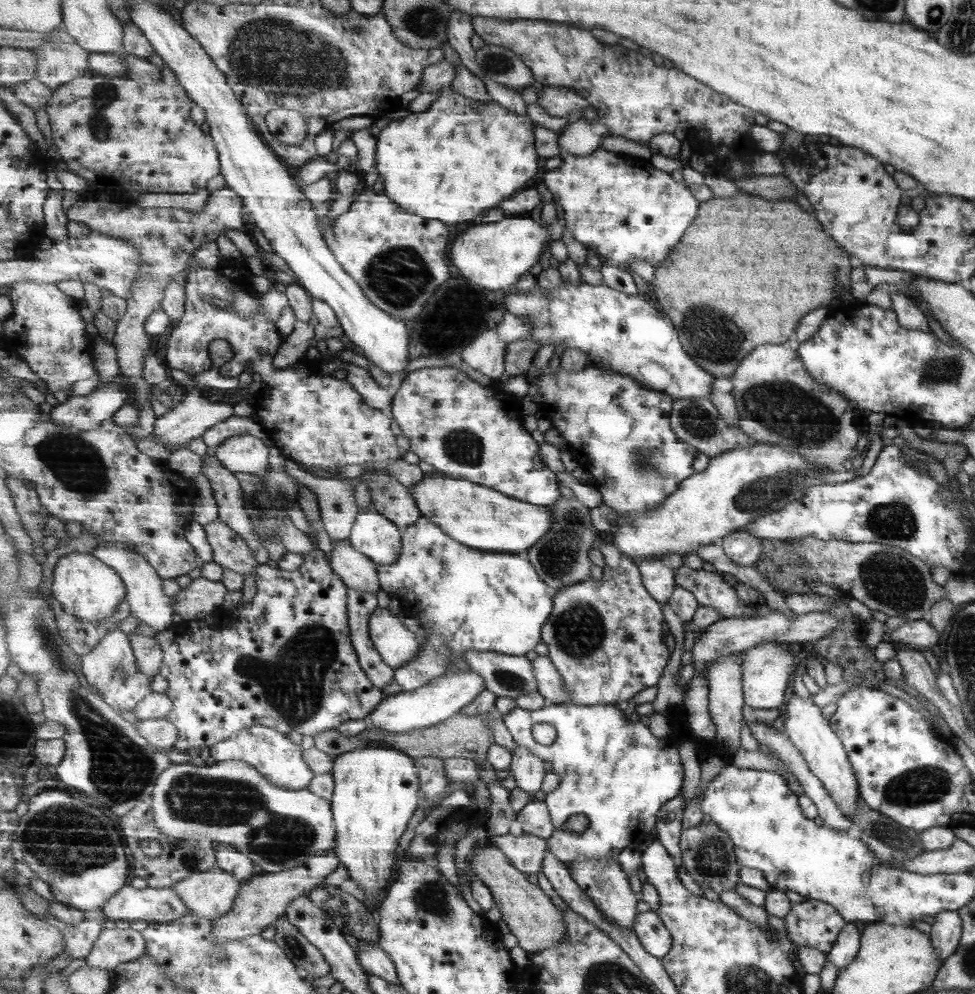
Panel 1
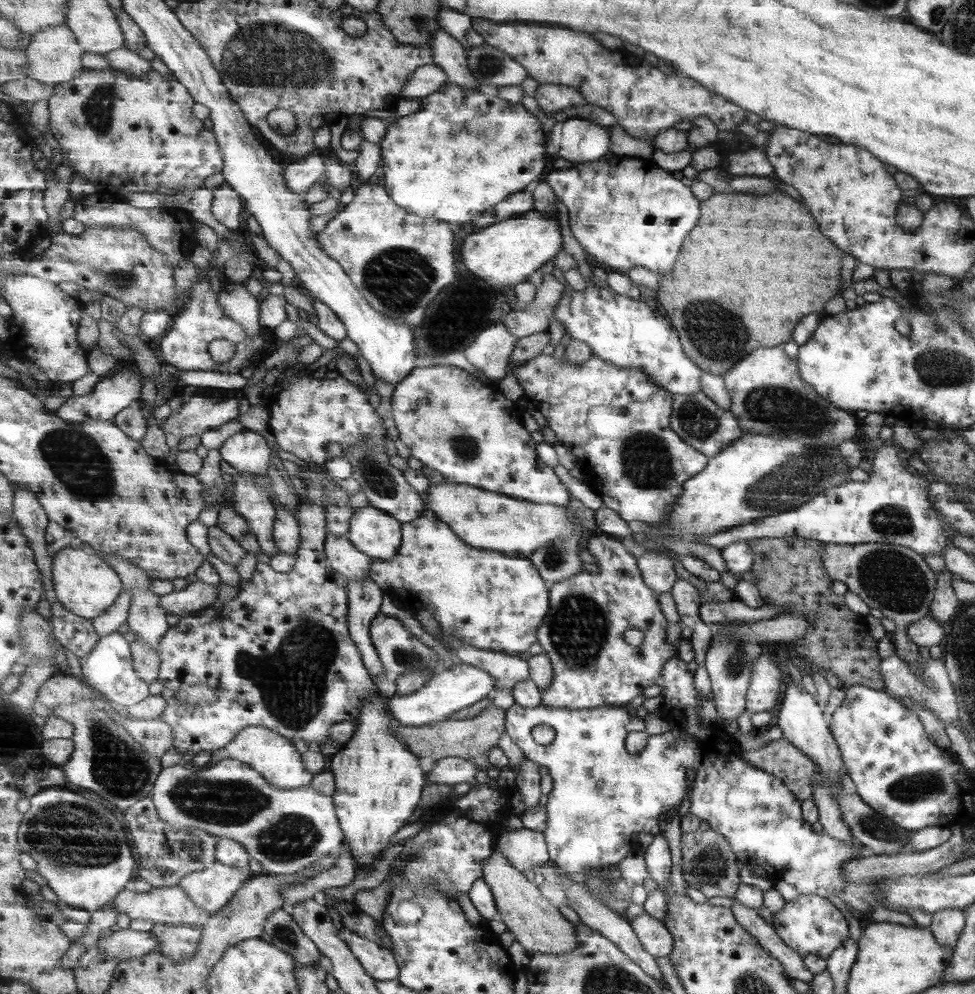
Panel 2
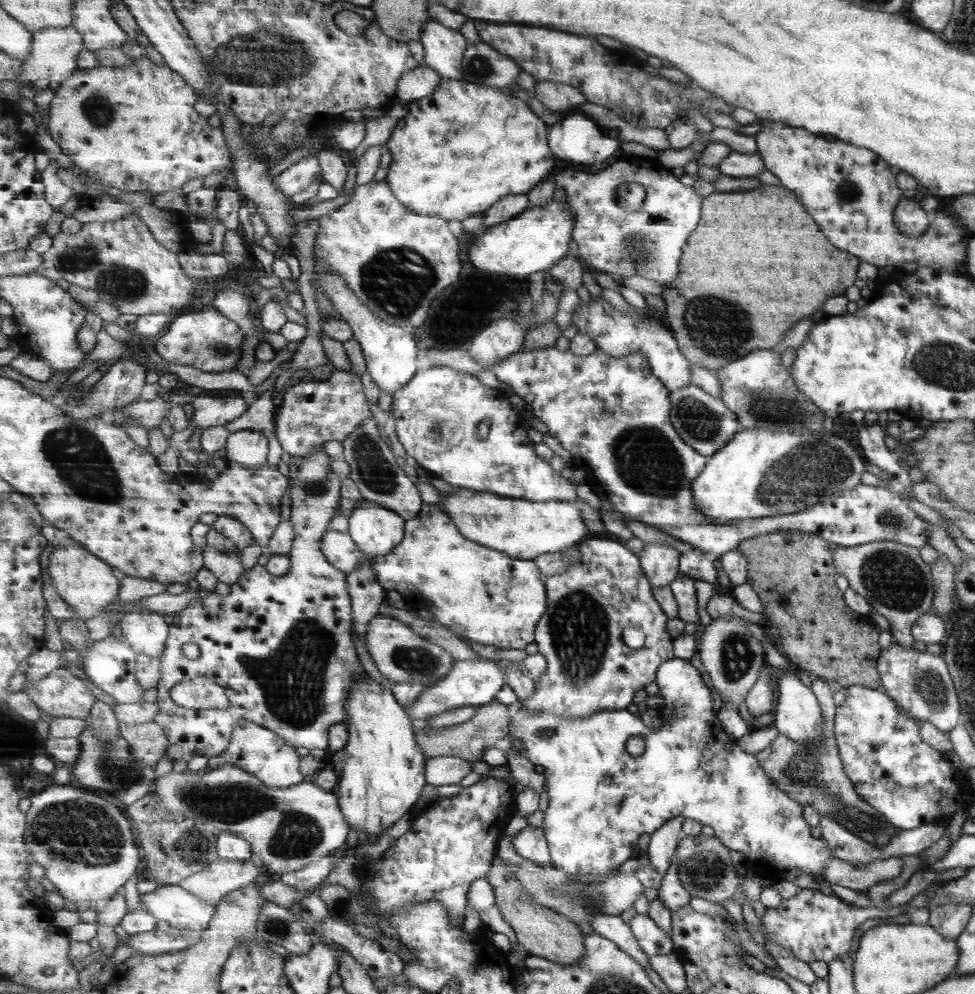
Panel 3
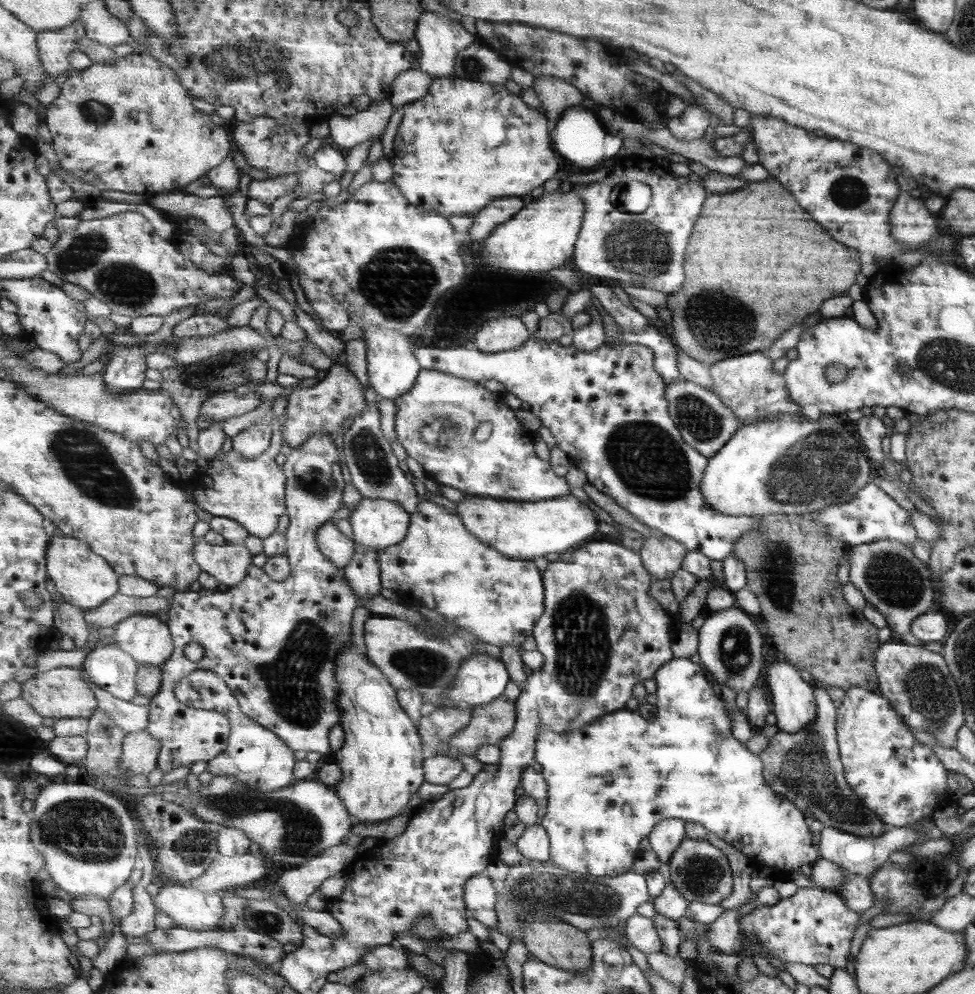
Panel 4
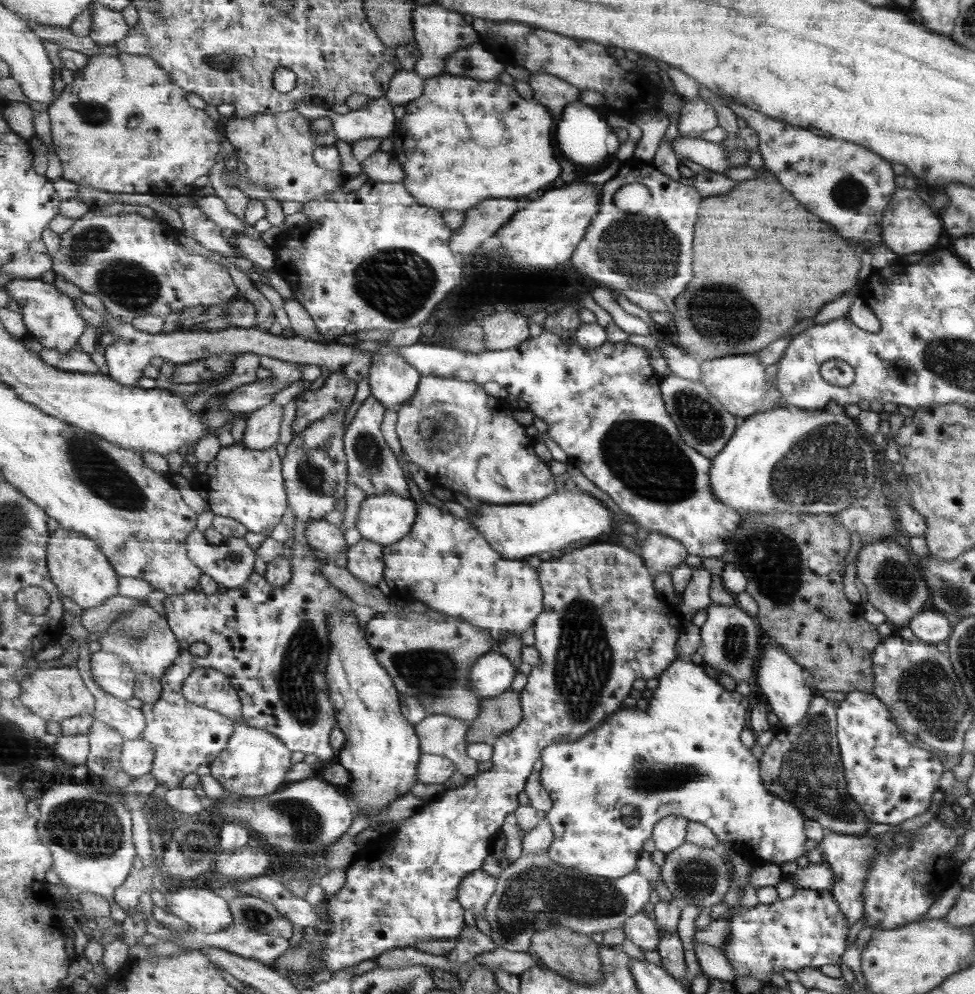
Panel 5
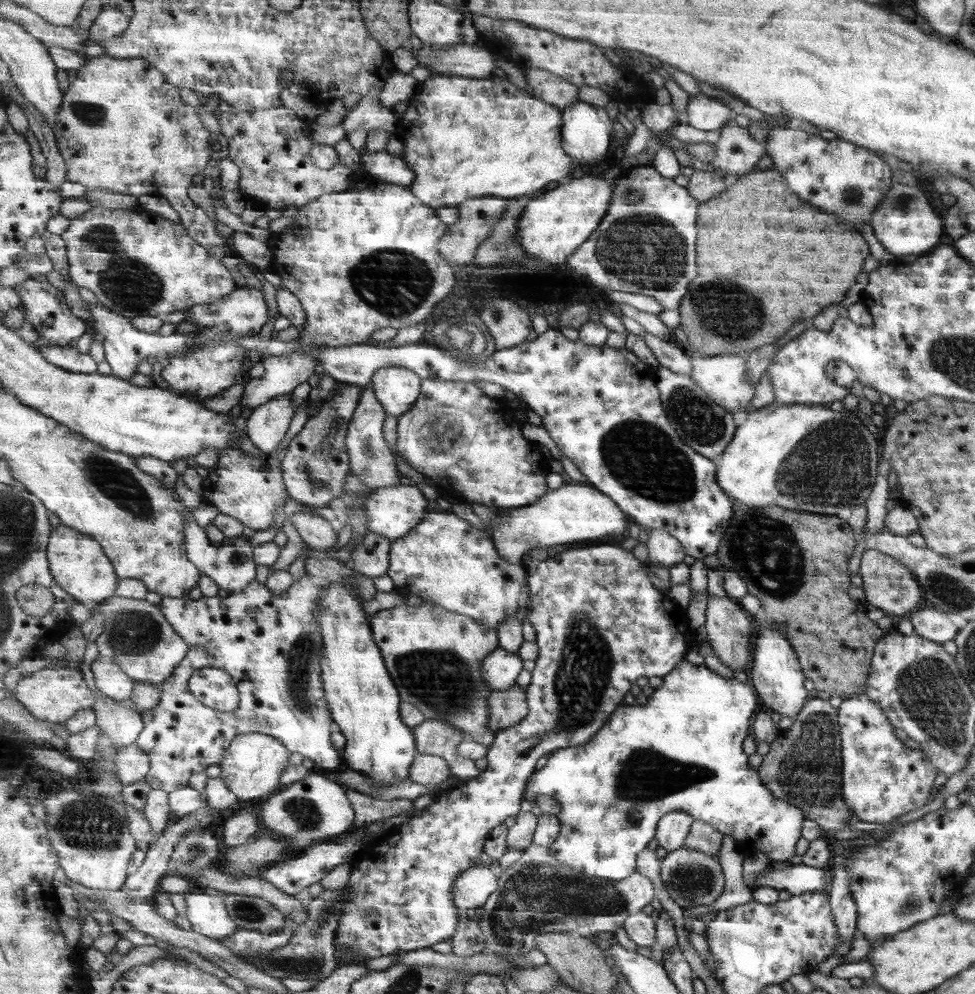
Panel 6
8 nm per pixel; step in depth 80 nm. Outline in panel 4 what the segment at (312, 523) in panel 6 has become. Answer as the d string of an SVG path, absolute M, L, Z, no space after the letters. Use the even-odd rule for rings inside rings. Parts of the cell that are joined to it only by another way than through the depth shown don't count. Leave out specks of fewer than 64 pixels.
M335 522L324 524L317 537L324 555L340 569L344 569L354 558L356 542L341 532Z

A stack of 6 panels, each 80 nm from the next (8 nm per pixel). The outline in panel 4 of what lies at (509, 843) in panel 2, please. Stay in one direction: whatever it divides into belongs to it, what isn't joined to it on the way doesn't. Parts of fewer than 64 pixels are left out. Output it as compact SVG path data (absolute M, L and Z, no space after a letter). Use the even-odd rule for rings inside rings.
M542 824L526 826L517 839L517 849L523 858L540 861L541 863L552 860L550 836Z

